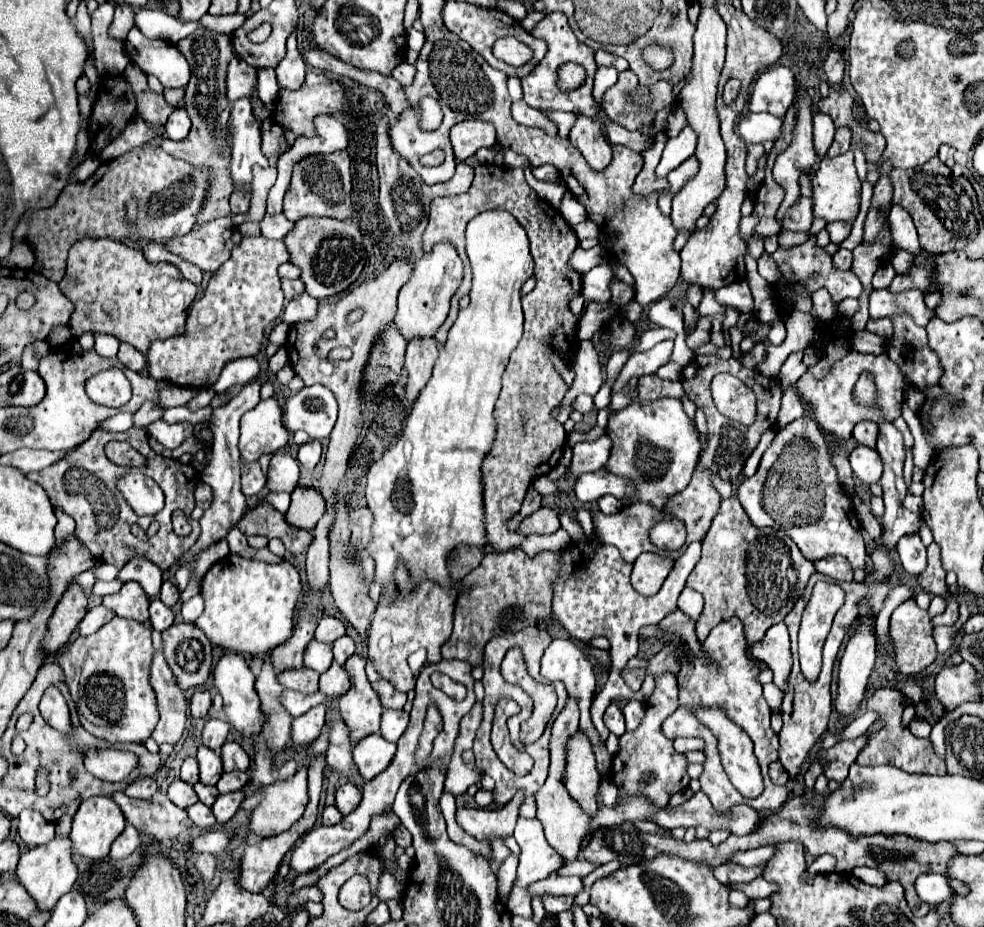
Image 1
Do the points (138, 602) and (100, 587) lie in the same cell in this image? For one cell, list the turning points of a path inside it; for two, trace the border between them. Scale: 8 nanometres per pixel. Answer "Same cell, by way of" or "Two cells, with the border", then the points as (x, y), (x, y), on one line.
Two cells, with the border (103, 598), (106, 595), (118, 592), (122, 588), (123, 584)

